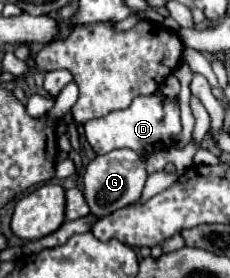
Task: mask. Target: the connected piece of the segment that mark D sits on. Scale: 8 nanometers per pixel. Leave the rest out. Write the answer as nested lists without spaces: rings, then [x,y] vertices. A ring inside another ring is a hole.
[[[158,93],[148,95],[148,97],[136,97],[128,109],[112,111],[106,117],[90,119],[84,123],[84,135],[96,155],[126,147],[126,149],[136,151],[142,159],[148,159],[156,151],[172,147],[180,133],[182,133],[182,123],[180,123],[178,101],[170,97],[162,97]]]

